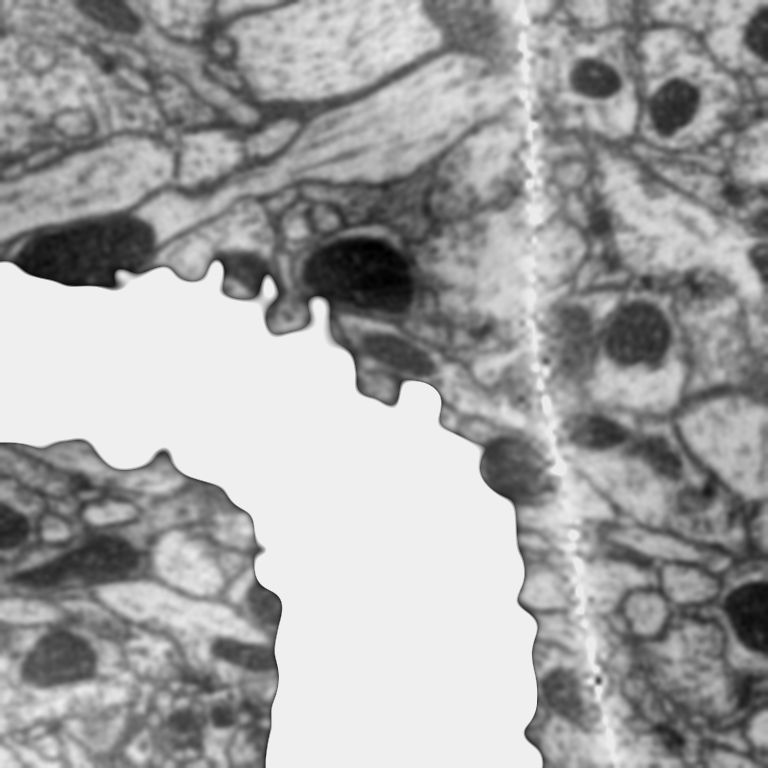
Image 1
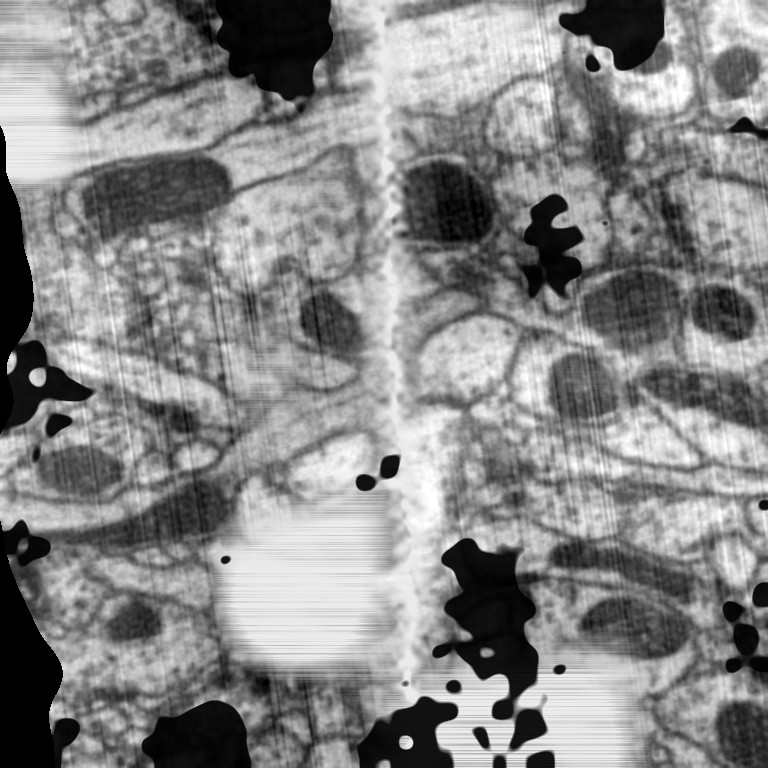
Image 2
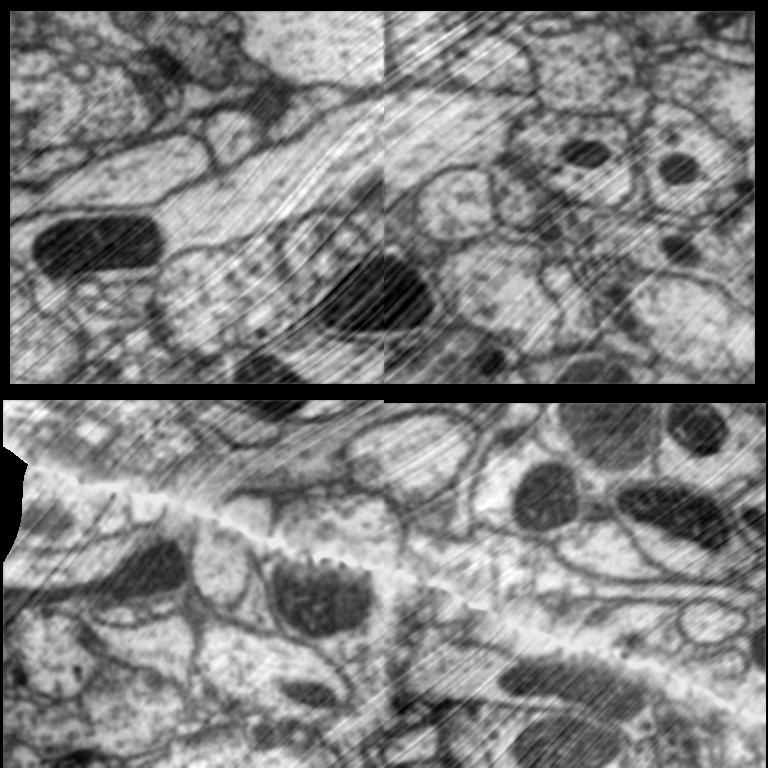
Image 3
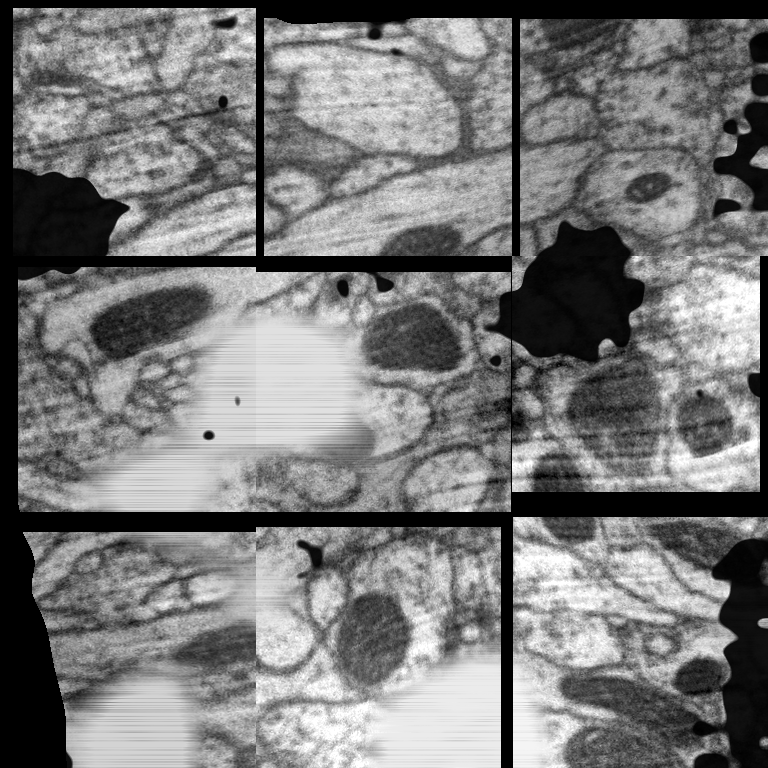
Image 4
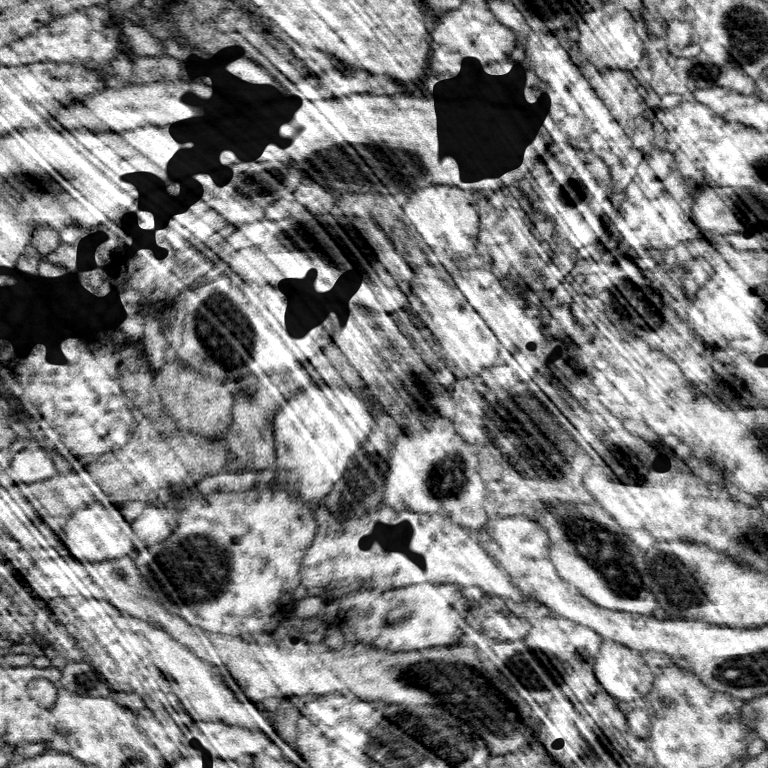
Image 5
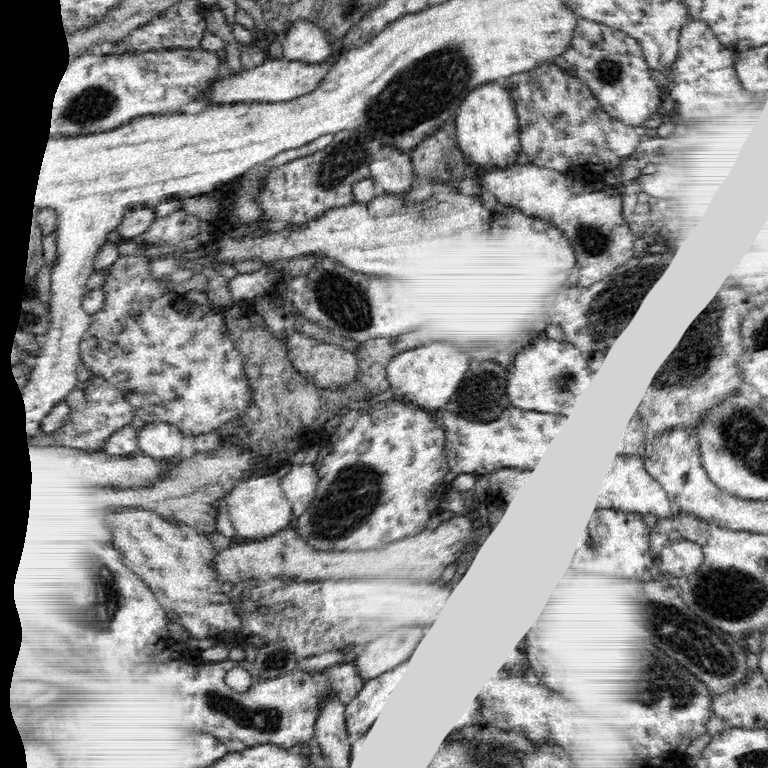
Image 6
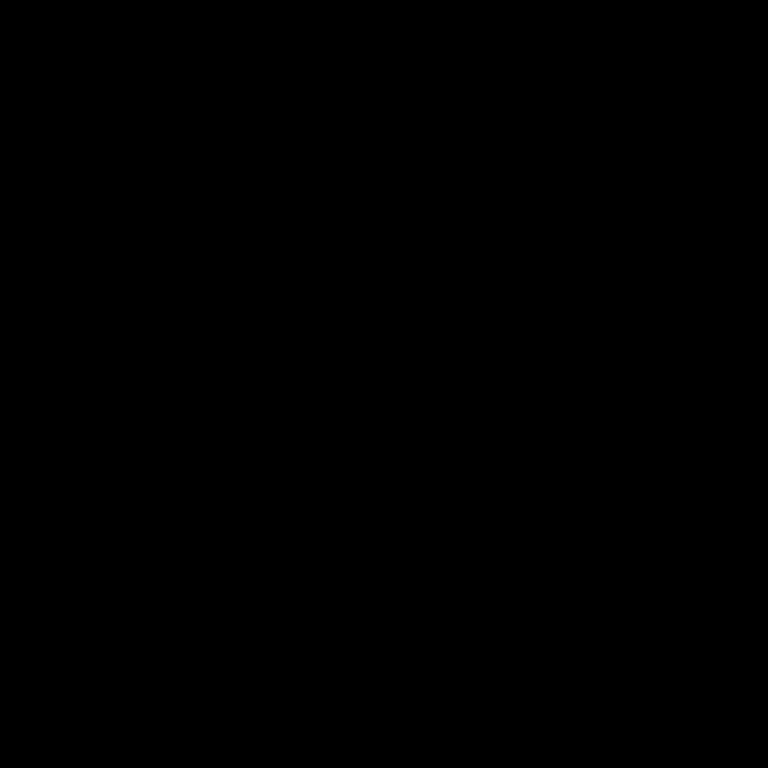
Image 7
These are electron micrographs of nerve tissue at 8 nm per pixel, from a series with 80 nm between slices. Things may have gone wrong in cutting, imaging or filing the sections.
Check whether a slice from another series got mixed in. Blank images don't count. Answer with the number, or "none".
none

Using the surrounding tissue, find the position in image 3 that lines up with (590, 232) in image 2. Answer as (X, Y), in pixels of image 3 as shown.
(538, 307)

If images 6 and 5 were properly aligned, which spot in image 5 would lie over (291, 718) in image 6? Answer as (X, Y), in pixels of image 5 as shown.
(90, 741)

